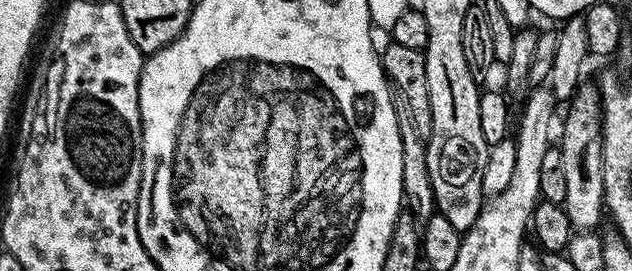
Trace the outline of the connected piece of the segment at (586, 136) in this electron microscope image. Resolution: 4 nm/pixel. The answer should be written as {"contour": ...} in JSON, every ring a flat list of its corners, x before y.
{"contour":[[583,82,577,94,568,101,569,113,561,128,559,147,563,158,563,179,567,181,567,198,563,205,574,229,593,230,598,226,605,209,603,186,603,148,601,146,601,94,596,83]]}

